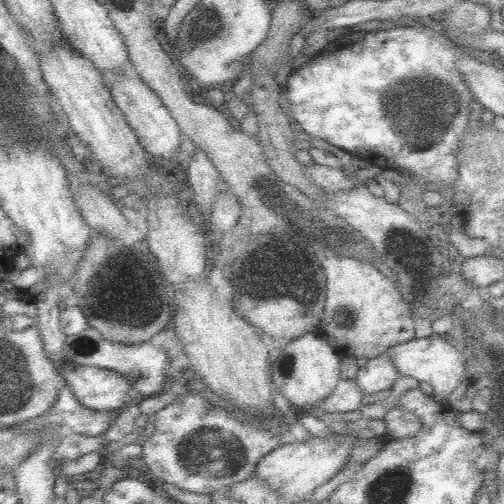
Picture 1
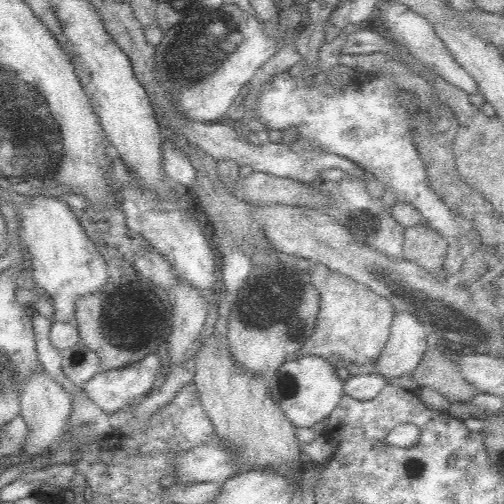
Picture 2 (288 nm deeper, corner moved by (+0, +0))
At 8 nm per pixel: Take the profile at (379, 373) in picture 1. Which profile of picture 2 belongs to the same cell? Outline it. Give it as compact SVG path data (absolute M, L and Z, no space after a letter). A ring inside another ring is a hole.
M396 312L390 326L390 340L376 360L374 372L388 378L410 376L432 340L424 334L424 324L408 312Z

